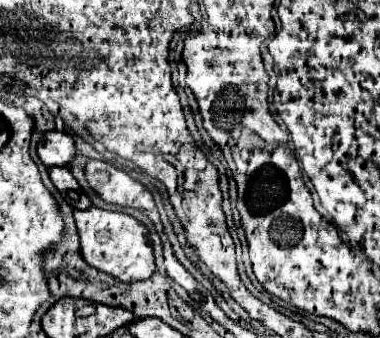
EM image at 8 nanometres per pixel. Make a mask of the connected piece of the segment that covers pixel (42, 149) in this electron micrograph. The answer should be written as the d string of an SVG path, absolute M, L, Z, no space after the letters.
M47 131L37 147L37 155L45 163L45 167L65 167L77 155L75 141L67 131Z

